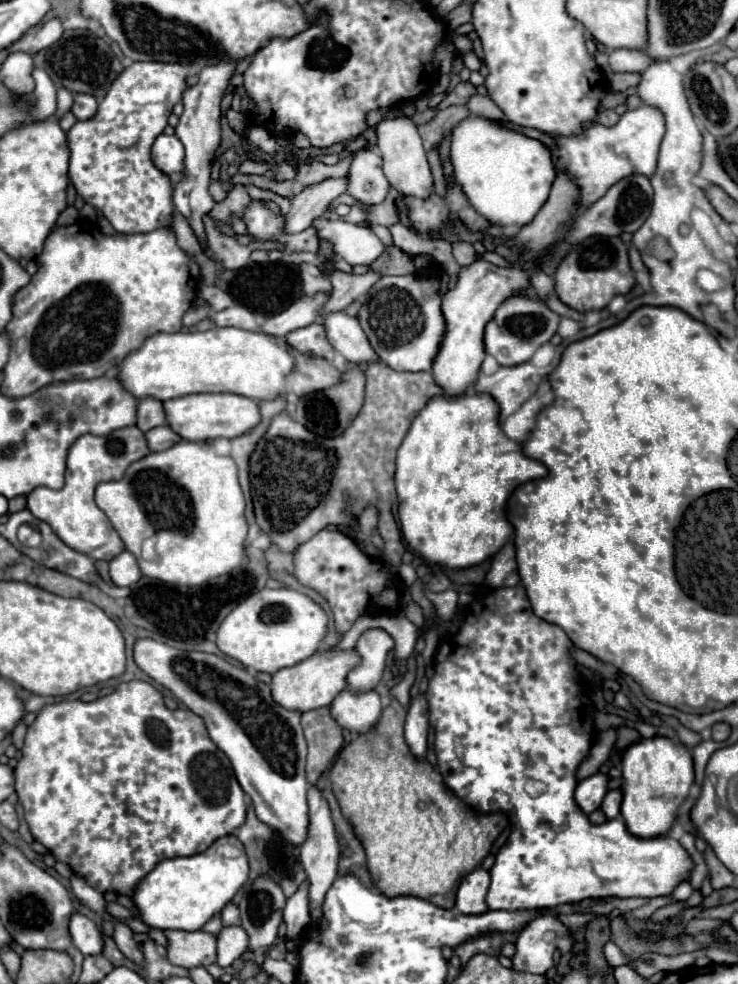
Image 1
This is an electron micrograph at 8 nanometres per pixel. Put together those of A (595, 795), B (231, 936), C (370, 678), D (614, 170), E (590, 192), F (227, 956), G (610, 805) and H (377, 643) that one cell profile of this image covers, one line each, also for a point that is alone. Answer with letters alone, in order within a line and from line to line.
A
B F
C H
D E
G

